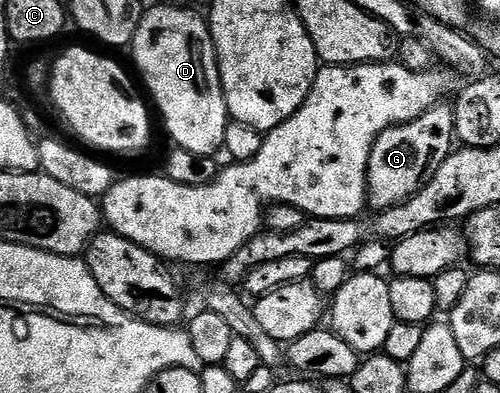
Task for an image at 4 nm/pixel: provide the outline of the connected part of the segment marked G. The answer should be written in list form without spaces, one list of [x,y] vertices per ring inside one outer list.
[[[439,102],[420,118],[395,124],[382,131],[372,146],[366,167],[366,204],[374,212],[408,202],[440,170],[454,150],[456,137],[453,105]]]

